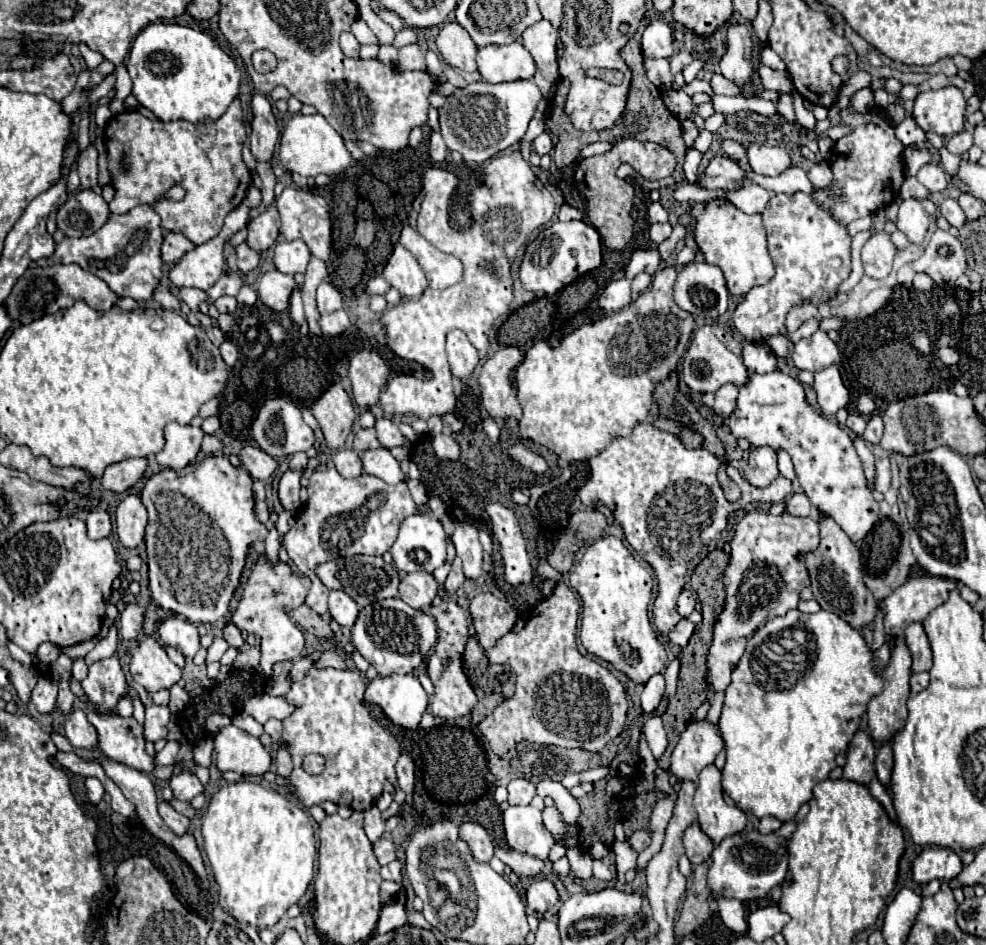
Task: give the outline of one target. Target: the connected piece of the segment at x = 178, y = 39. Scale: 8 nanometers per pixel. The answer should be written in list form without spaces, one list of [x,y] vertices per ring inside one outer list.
[[[154,22],[136,36],[126,68],[134,82],[132,94],[162,122],[218,120],[238,96],[242,80],[236,62],[208,34],[164,22]]]

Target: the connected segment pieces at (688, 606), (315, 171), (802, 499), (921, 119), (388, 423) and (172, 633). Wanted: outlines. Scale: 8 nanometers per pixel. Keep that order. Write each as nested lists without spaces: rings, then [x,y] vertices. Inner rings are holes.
[[[682,590],[680,598],[678,598],[678,604],[676,604],[676,610],[682,616],[688,616],[696,608],[696,602],[698,602],[698,598],[696,598],[694,590]]]
[[[296,114],[284,128],[280,136],[280,162],[288,172],[298,172],[300,176],[338,176],[352,164],[352,156],[346,150],[342,136],[326,122],[324,116],[302,116]]]
[[[804,492],[800,494],[792,494],[786,502],[786,512],[794,514],[794,516],[808,516],[812,512],[812,506],[810,506],[810,500]]]
[[[954,86],[920,92],[914,100],[912,118],[924,132],[952,136],[964,130],[966,100]]]
[[[380,418],[376,420],[376,432],[378,432],[378,440],[384,448],[394,448],[394,446],[404,446],[404,436],[400,432],[400,428],[396,426],[396,422],[392,422],[390,418]]]
[[[168,618],[160,624],[160,640],[178,652],[186,656],[186,660],[192,660],[196,652],[200,650],[200,634],[196,624],[190,624],[182,618]]]

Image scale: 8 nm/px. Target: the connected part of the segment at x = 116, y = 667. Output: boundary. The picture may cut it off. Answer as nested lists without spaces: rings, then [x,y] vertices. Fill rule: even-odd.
[[[116,656],[94,662],[82,680],[86,704],[100,716],[114,716],[118,700],[130,694],[130,686]]]

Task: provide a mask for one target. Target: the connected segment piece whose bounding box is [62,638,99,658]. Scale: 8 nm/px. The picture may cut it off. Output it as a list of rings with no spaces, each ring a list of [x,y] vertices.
[[[94,638],[92,640],[75,644],[74,646],[68,646],[62,648],[62,653],[66,654],[67,656],[74,658],[74,657],[83,657],[85,656],[90,650],[98,644],[98,639]]]

